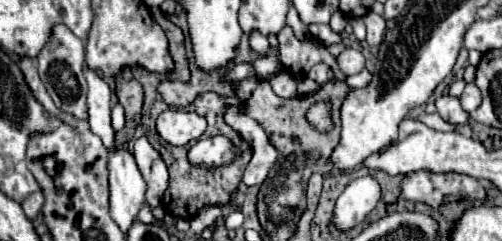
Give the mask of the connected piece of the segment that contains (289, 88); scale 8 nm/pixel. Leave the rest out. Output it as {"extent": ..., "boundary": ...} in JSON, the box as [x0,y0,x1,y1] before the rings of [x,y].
{"extent":[270,74,296,98],"boundary":[[[282,74],[282,76],[274,76],[270,80],[270,86],[274,90],[274,94],[278,94],[280,98],[294,98],[296,96],[296,82],[292,80],[292,76]]]}

